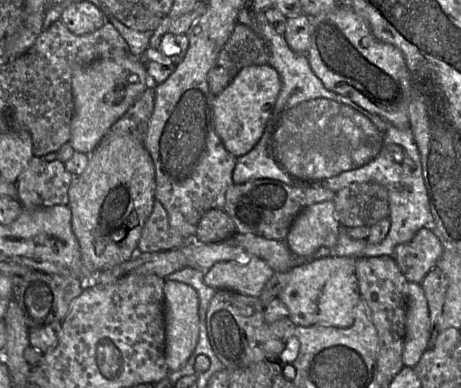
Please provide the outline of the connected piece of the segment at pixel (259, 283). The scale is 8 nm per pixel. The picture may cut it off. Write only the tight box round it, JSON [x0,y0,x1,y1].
[204,257,273,297]

